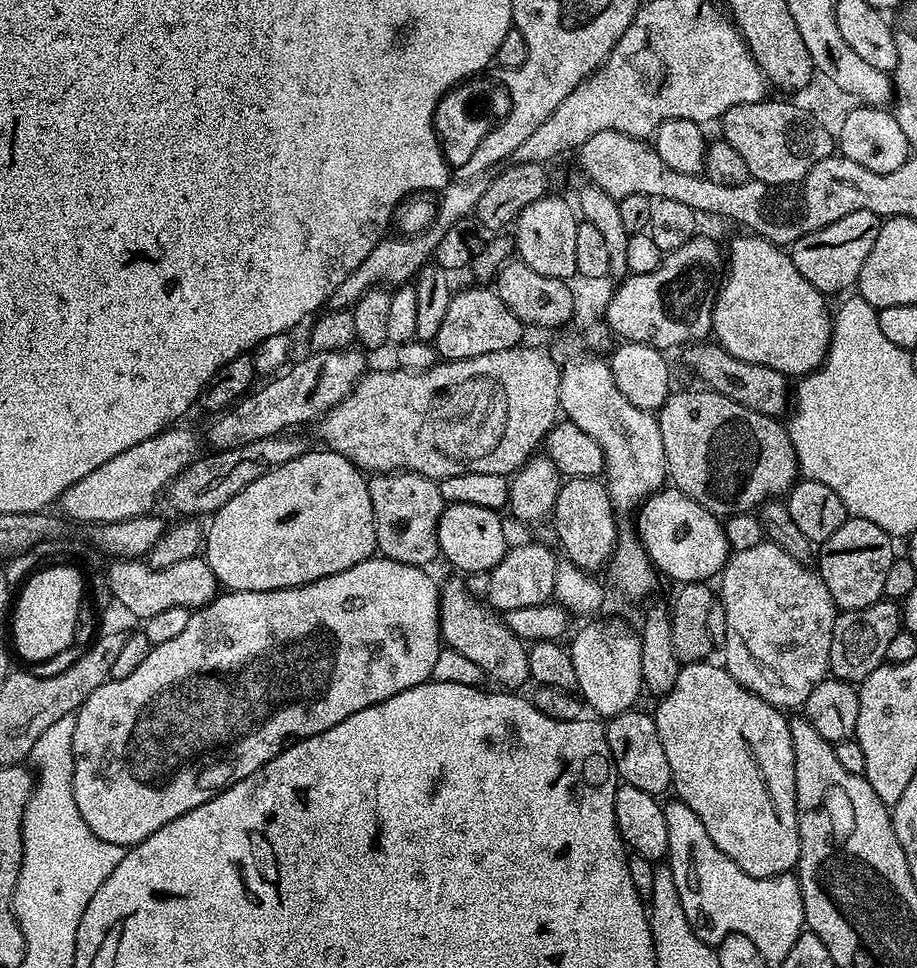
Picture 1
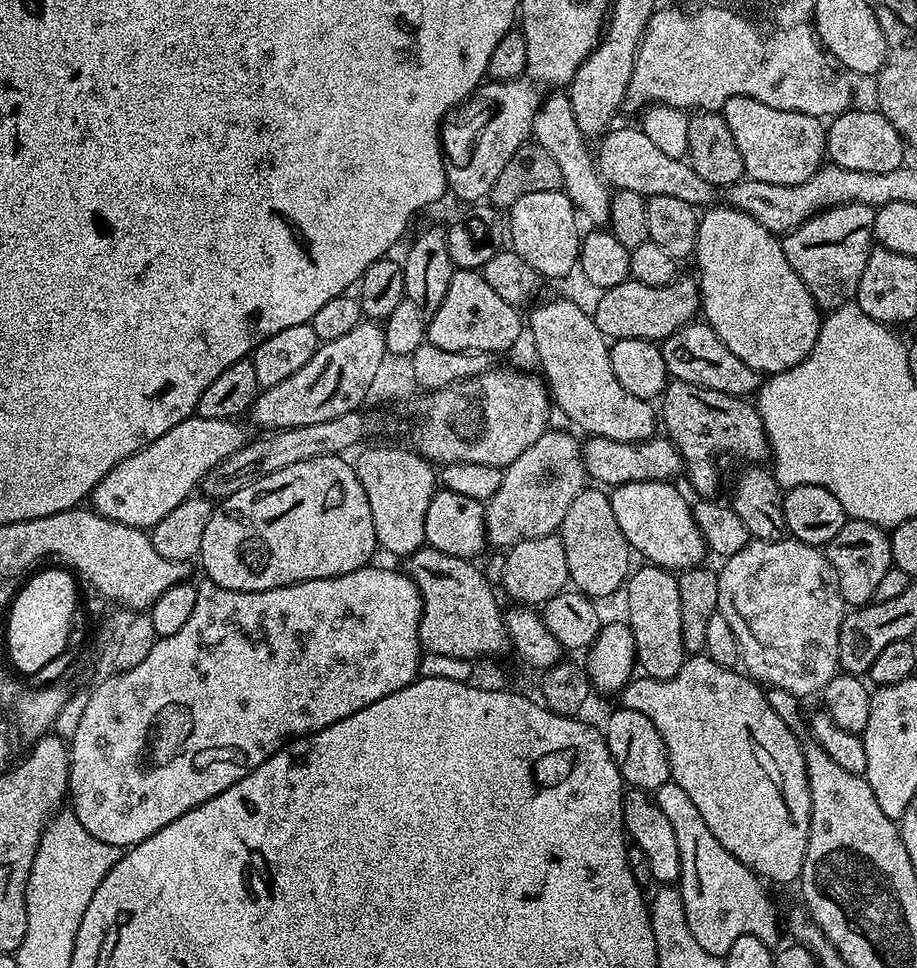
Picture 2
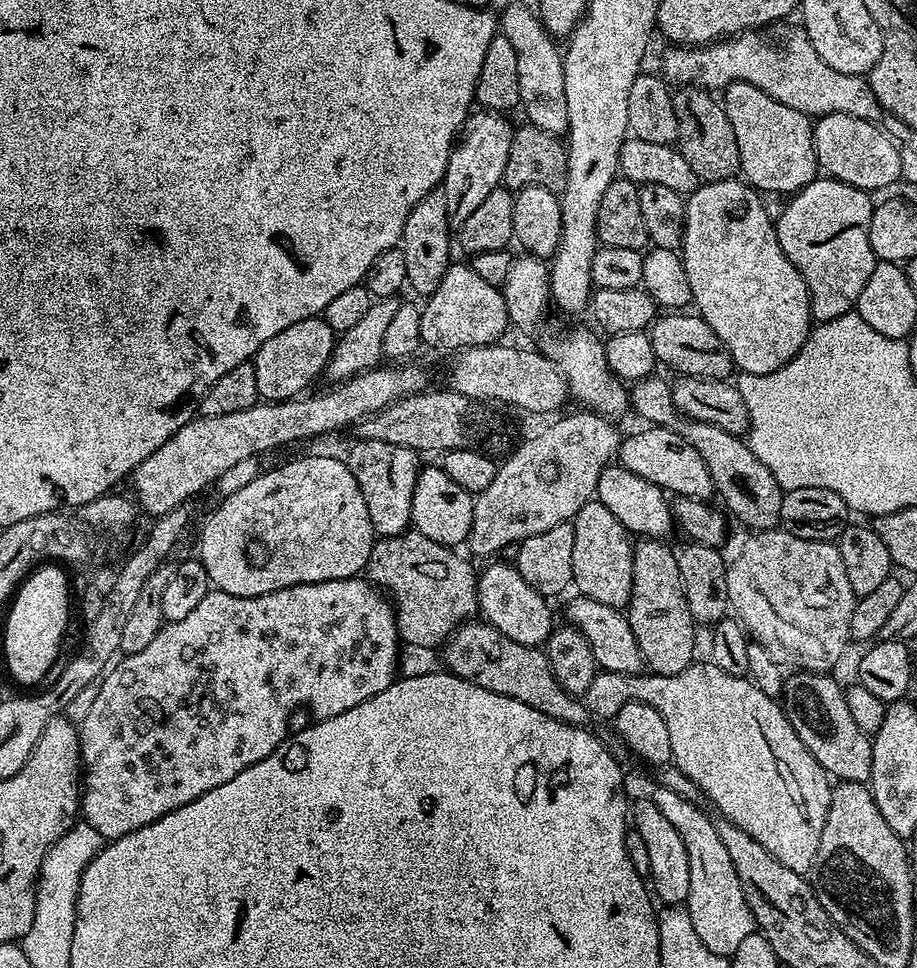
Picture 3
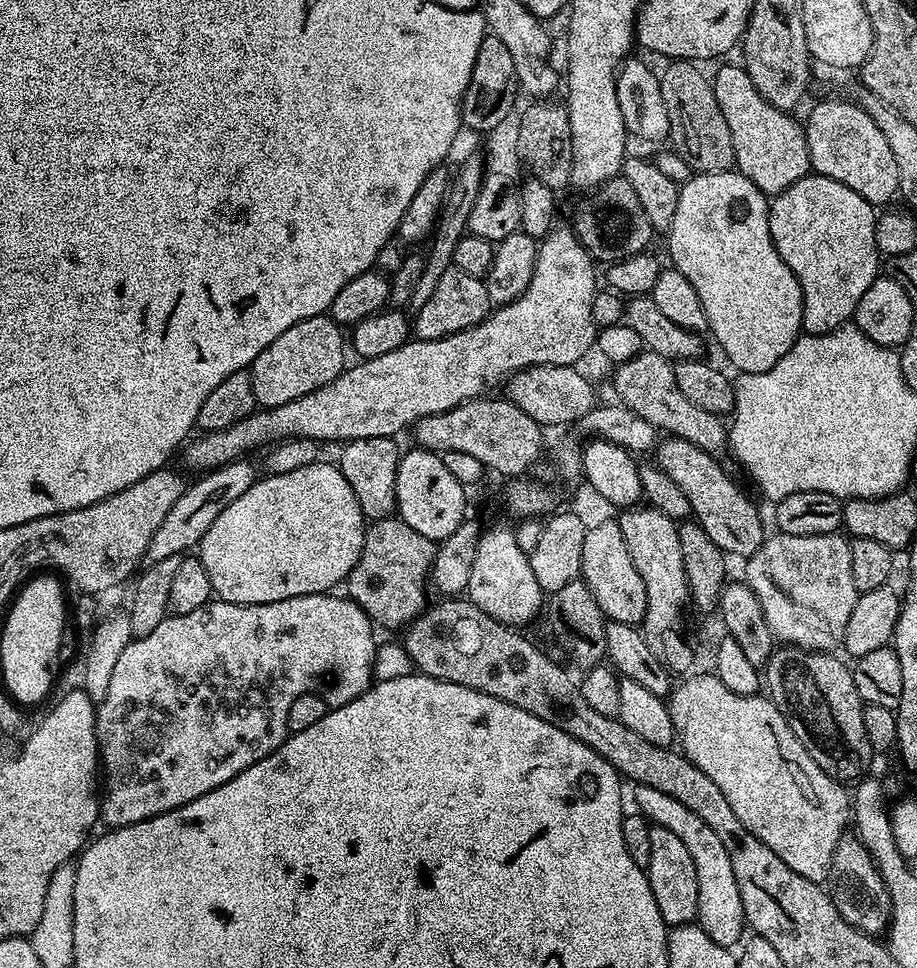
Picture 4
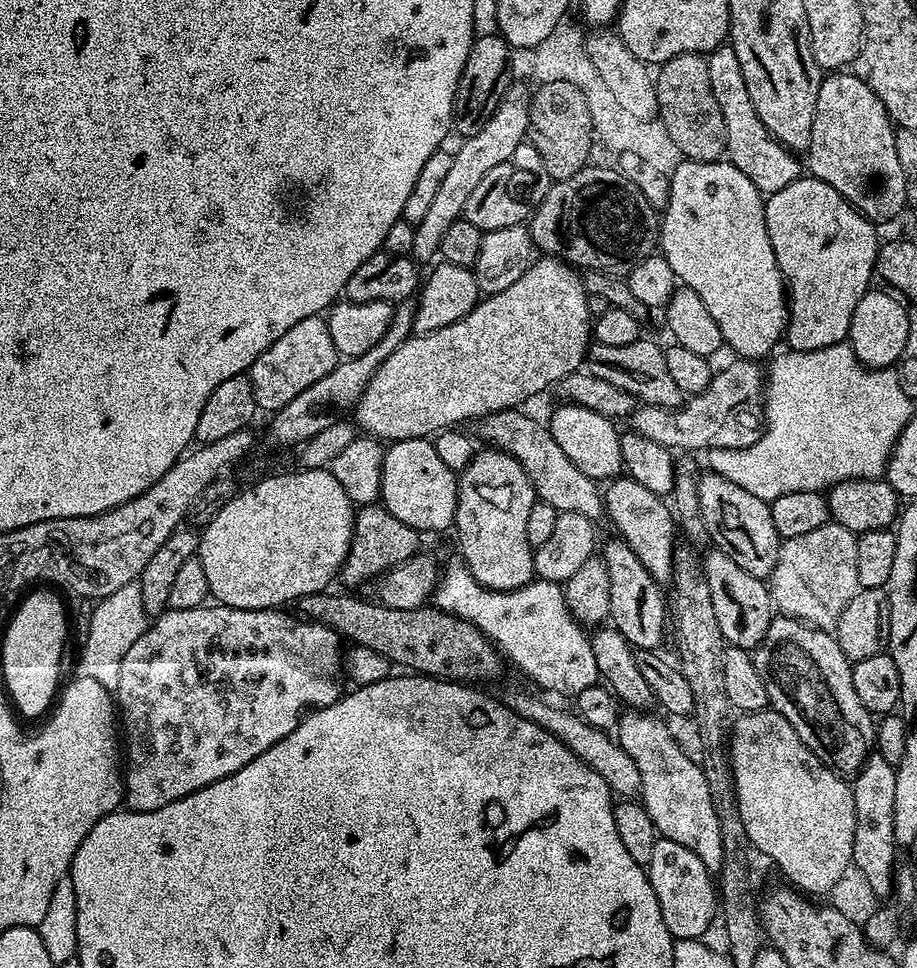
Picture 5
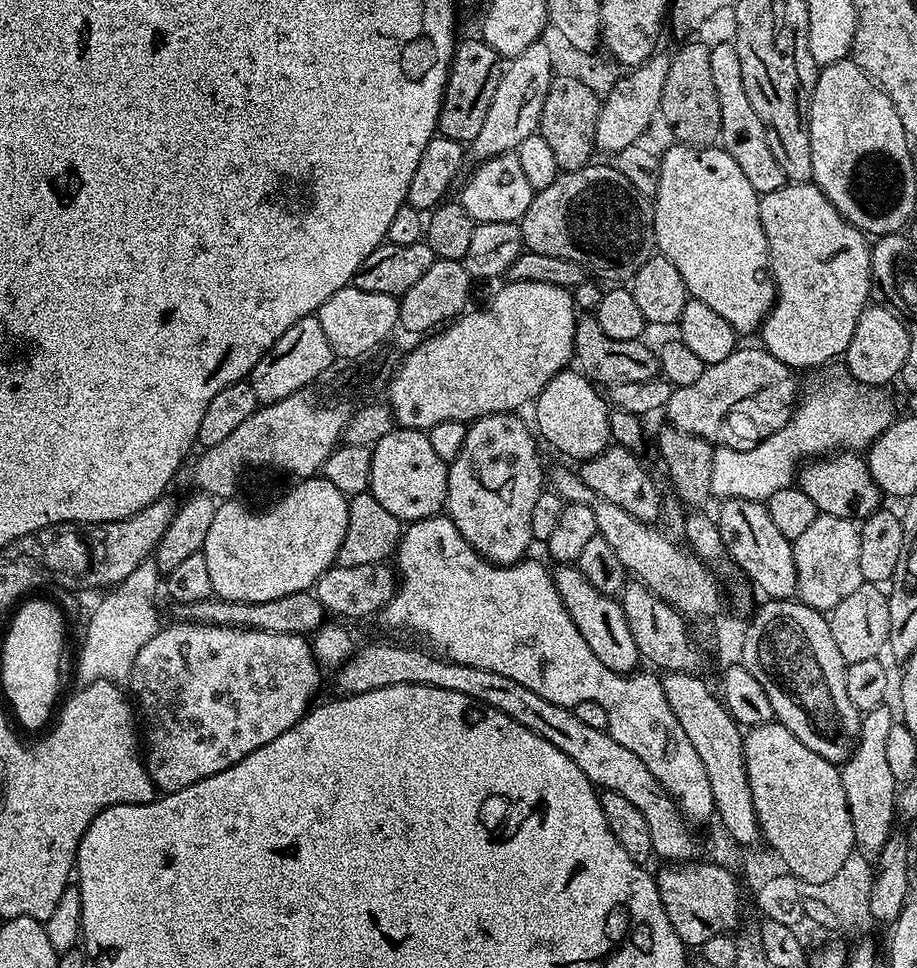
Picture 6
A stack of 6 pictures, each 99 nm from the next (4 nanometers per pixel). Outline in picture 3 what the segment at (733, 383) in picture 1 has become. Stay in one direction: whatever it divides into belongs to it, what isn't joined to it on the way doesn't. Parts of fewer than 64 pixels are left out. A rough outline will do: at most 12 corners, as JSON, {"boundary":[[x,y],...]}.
{"boundary":[[660,314],[657,361],[682,376],[728,380],[722,338],[698,314]]}

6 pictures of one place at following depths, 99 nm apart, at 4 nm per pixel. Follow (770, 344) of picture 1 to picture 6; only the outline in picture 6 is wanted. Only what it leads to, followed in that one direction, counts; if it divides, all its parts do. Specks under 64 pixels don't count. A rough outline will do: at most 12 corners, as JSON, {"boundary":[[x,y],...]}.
{"boundary":[[677,142],[652,205],[689,297],[755,333],[776,302],[761,193]]}

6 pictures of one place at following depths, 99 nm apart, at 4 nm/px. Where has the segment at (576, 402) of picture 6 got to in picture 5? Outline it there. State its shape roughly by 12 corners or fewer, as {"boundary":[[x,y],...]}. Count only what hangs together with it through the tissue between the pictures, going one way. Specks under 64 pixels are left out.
{"boundary":[[567,402],[546,420],[562,454],[607,482],[621,475],[621,429]]}

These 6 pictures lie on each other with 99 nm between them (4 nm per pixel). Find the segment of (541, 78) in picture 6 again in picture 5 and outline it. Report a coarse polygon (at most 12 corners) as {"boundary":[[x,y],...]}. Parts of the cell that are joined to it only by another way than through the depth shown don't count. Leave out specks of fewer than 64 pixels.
{"boundary":[[509,84],[415,225],[417,265],[439,257],[466,198],[526,140],[530,88]]}

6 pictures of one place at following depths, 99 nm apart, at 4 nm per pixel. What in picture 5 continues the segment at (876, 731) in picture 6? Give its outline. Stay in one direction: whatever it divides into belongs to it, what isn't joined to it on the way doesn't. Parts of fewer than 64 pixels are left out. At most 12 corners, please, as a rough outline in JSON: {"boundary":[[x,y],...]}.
{"boundary":[[869,755],[851,781],[852,863],[894,892],[896,769]]}

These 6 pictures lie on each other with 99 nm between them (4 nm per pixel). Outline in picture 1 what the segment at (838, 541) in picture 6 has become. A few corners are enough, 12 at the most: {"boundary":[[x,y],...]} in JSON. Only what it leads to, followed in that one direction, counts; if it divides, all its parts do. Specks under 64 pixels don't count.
{"boundary":[[765,542],[718,577],[723,663],[799,709],[829,675],[838,609]]}

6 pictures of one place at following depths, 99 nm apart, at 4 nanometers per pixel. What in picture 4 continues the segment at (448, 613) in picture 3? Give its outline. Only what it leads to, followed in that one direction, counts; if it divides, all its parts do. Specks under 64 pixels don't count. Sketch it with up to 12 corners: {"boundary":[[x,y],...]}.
{"boundary":[[395,515],[364,529],[348,599],[373,625],[426,607],[437,541]]}

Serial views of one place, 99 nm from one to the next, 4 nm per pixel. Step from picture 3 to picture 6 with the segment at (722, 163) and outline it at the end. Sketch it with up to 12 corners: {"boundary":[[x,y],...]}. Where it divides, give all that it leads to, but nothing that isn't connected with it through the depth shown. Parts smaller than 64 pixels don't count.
{"boundary":[[711,47],[671,53],[659,115],[681,144],[720,139]]}

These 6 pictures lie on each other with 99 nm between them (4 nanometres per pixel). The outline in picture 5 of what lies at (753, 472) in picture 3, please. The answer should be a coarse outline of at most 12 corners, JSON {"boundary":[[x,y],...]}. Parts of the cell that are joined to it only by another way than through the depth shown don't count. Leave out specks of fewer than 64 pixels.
{"boundary":[[647,338],[588,349],[593,376],[641,405],[679,408],[686,399]]}

